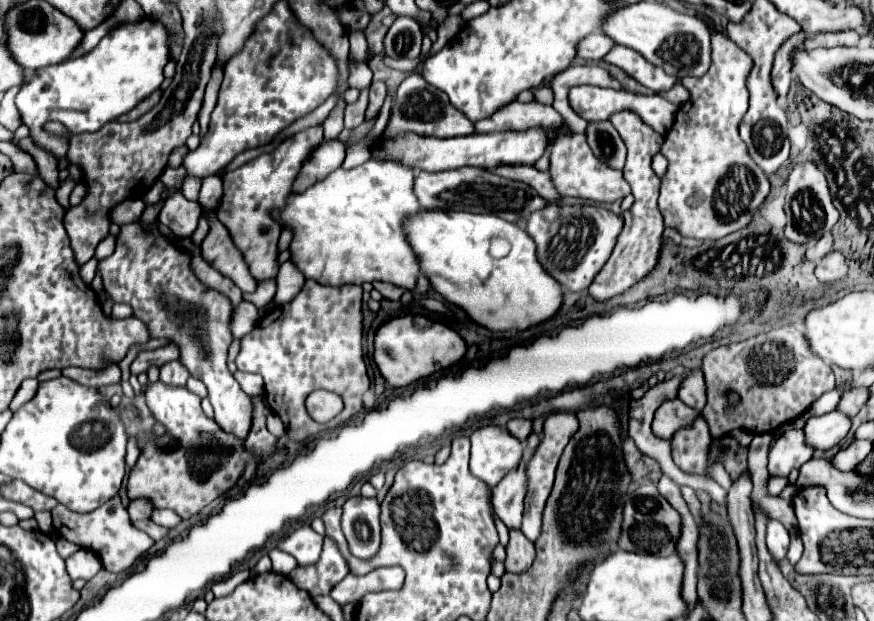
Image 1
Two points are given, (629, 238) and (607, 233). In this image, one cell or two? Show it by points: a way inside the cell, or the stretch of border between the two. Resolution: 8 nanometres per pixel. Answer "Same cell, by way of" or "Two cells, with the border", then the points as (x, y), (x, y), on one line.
Two cells, with the border (588, 289), (615, 249), (615, 244), (624, 226), (622, 216)

